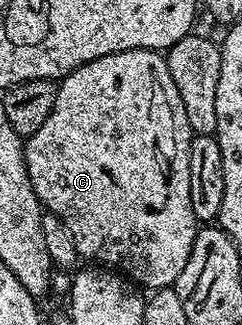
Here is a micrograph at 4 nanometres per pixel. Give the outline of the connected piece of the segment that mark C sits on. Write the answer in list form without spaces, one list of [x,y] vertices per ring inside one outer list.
[[[125,50],[100,56],[100,60],[92,60],[88,64],[76,67],[72,73],[58,82],[52,116],[48,116],[48,120],[44,120],[44,124],[40,124],[40,128],[36,128],[36,132],[29,135],[24,142],[28,180],[43,207],[49,213],[60,216],[60,220],[64,220],[64,224],[68,226],[68,232],[72,232],[72,240],[76,240],[79,259],[90,264],[101,264],[106,268],[117,268],[139,287],[150,286],[151,291],[164,290],[173,287],[180,272],[184,272],[184,264],[188,264],[188,252],[192,252],[192,244],[200,229],[200,222],[192,212],[192,192],[188,176],[191,137],[188,115],[184,113],[184,104],[180,104],[180,92],[176,92],[176,84],[172,84],[168,64],[159,51]]]

